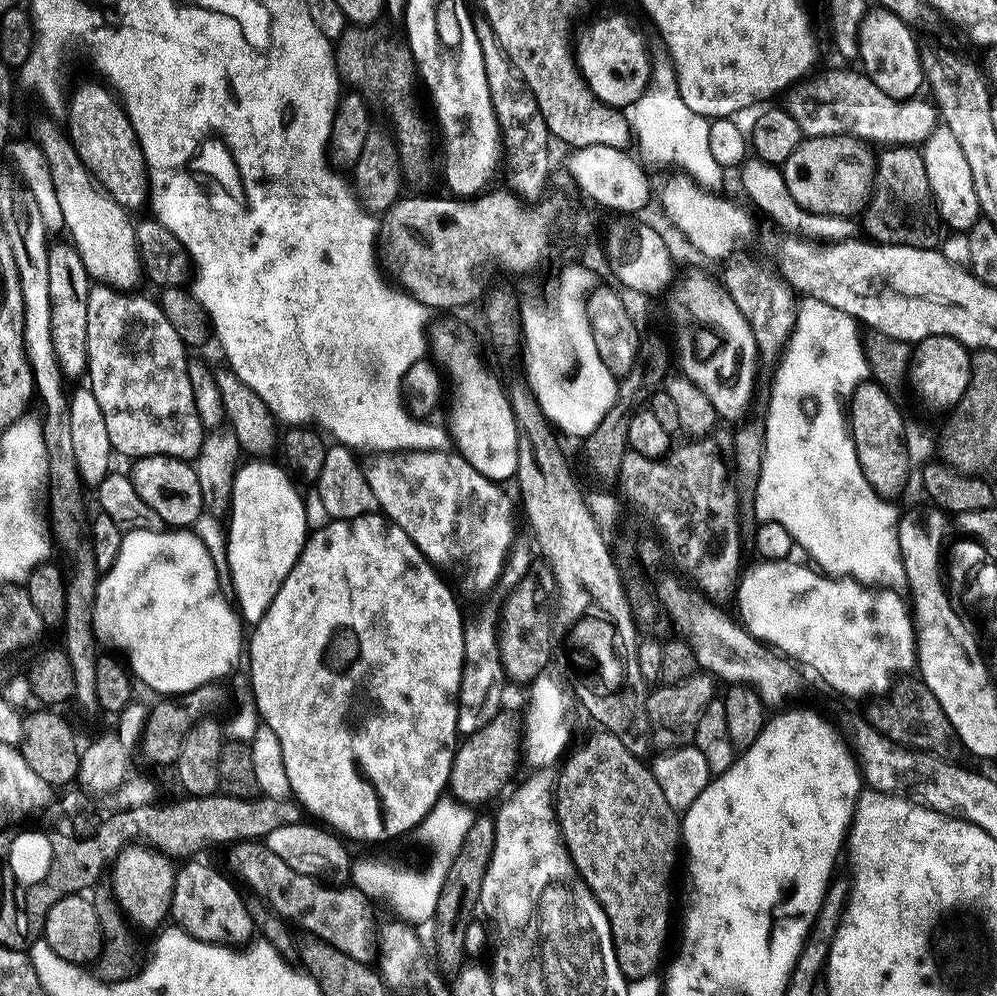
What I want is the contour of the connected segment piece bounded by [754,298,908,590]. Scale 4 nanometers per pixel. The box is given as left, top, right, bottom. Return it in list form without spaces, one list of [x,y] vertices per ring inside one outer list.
[[[803,299],[798,308],[794,319],[796,329],[789,340],[787,337],[777,365],[778,380],[772,390],[770,416],[764,425],[764,462],[756,487],[755,519],[760,522],[773,520],[778,526],[786,526],[795,547],[808,552],[807,559],[833,578],[851,578],[876,590],[903,589],[908,579],[900,557],[896,504],[878,495],[863,476],[853,433],[846,419],[854,381],[867,381],[870,376],[862,336],[856,333],[857,321],[841,308],[821,300]]]

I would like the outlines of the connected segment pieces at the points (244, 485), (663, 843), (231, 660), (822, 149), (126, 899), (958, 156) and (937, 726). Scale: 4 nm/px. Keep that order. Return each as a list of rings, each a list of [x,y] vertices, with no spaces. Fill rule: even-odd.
[[[264,458],[241,463],[232,487],[228,572],[232,575],[239,615],[248,626],[254,626],[266,614],[270,602],[274,602],[274,594],[278,594],[310,535],[302,492],[288,481],[289,473],[283,467],[280,469],[278,465],[268,463],[272,462]]]
[[[599,731],[594,740],[588,740],[568,761],[564,764],[560,776],[554,780],[554,795],[560,800],[560,815],[564,819],[564,828],[567,828],[568,840],[572,843],[572,851],[576,854],[576,860],[579,861],[583,869],[583,877],[587,884],[587,891],[594,894],[600,899],[600,904],[604,907],[604,916],[608,919],[607,935],[614,946],[614,963],[620,967],[622,974],[629,980],[638,980],[642,976],[653,975],[657,970],[656,967],[665,959],[664,943],[668,940],[668,887],[672,884],[672,871],[676,868],[676,852],[682,848],[682,820],[678,815],[677,809],[666,802],[666,794],[662,794],[662,786],[654,778],[651,767],[641,757],[630,754],[618,738],[614,738],[609,732]]]
[[[134,528],[125,531],[122,550],[118,550],[118,558],[114,562],[114,566],[110,571],[103,573],[103,575],[99,577],[96,585],[95,618],[93,620],[93,624],[96,627],[96,639],[103,643],[105,640],[106,643],[113,644],[116,648],[121,648],[121,650],[125,652],[123,655],[126,657],[127,663],[131,666],[133,673],[138,678],[140,676],[146,685],[154,688],[158,692],[164,692],[160,694],[183,694],[192,692],[195,688],[203,684],[223,681],[223,676],[226,675],[239,660],[241,663],[242,649],[246,644],[246,632],[243,632],[245,629],[242,627],[241,617],[238,615],[233,601],[229,599],[229,597],[228,600],[220,593],[220,576],[216,573],[216,564],[212,561],[212,556],[208,553],[207,546],[192,533],[192,530],[157,530],[155,528],[138,530]]]
[[[810,136],[801,139],[793,153],[783,162],[786,186],[800,208],[823,218],[829,216],[856,216],[869,207],[877,180],[878,160],[872,157],[869,145],[855,136]]]
[[[129,842],[117,853],[110,868],[112,890],[123,915],[133,925],[136,923],[140,928],[159,929],[165,923],[163,920],[169,919],[177,874],[171,863],[173,861],[163,851],[144,842]]]
[[[943,122],[937,123],[936,129],[928,135],[922,145],[922,155],[926,166],[926,178],[930,178],[932,199],[936,201],[937,213],[945,225],[949,224],[952,232],[967,233],[981,219],[980,203],[974,190],[974,178],[970,174],[970,165],[958,138]]]
[[[923,679],[904,680],[885,700],[876,700],[866,711],[866,719],[895,744],[905,745],[925,754],[941,754],[954,744],[954,733],[950,718],[942,710],[938,698],[934,698],[931,687]]]

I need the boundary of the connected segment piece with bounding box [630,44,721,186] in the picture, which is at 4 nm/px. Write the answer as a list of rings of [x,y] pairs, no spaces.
[[[657,44],[656,47],[655,45],[653,45],[650,50],[650,61],[652,64],[652,72],[650,75],[651,86],[649,86],[649,88],[647,88],[647,90],[637,98],[634,105],[634,111],[636,111],[636,113],[631,113],[630,116],[631,126],[634,131],[635,137],[638,139],[638,144],[640,140],[640,144],[642,147],[649,148],[650,151],[656,152],[657,158],[660,159],[662,163],[673,164],[674,167],[681,168],[681,170],[684,172],[689,172],[689,174],[692,175],[698,183],[700,183],[697,185],[710,186],[706,184],[714,183],[716,180],[716,175],[718,175],[721,169],[718,166],[718,162],[714,162],[714,157],[710,154],[710,134],[708,133],[708,125],[710,123],[709,117],[698,115],[698,113],[696,113],[694,110],[690,110],[690,106],[686,106],[686,102],[682,102],[682,94],[680,93],[680,90],[678,88],[678,78],[676,77],[676,67],[672,65],[672,57],[668,55],[667,48],[660,44]]]

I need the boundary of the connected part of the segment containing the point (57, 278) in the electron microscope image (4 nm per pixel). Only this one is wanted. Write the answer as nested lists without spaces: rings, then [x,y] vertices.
[[[53,243],[48,250],[48,277],[50,278],[50,330],[54,354],[60,372],[69,381],[83,377],[88,371],[88,331],[86,330],[86,302],[90,277],[80,255],[71,243]]]

